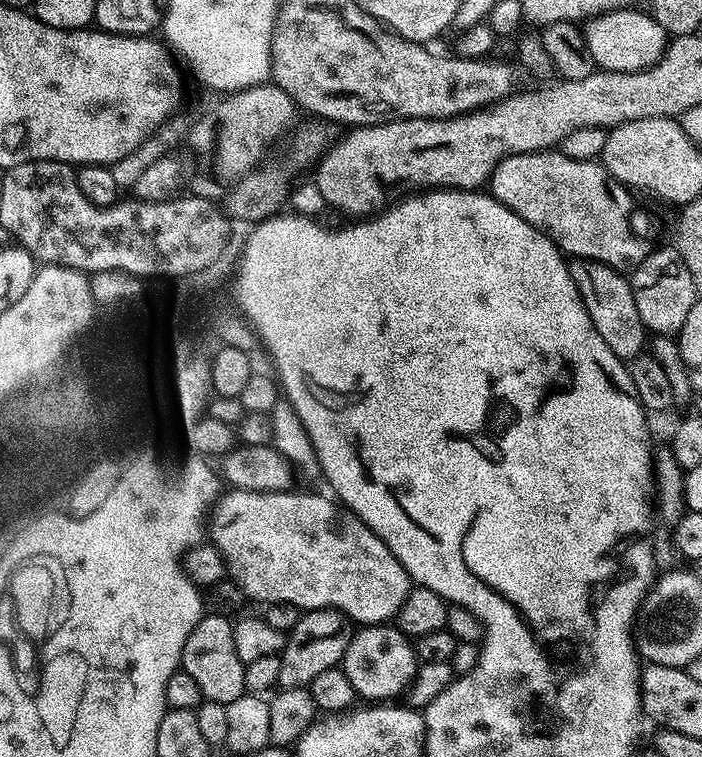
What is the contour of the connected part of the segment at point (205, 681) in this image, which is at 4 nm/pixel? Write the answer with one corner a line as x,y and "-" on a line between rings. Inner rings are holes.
205,614
198,626
194,626
190,638
186,638
180,659
182,671
198,682
198,690
202,690
204,700
229,704
234,702
234,698
245,695
244,663
242,658
238,658
238,650
234,650
232,626
233,621
229,617

